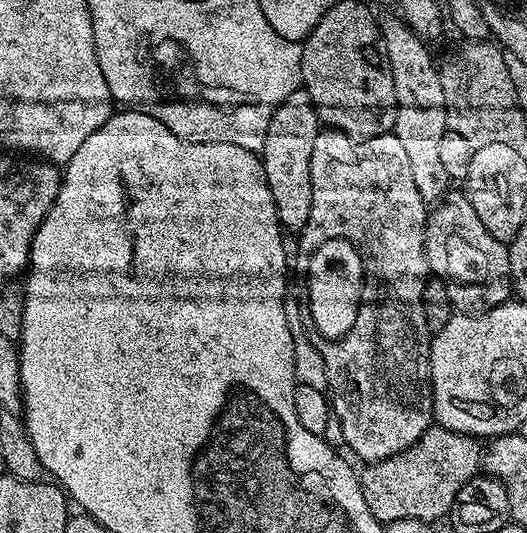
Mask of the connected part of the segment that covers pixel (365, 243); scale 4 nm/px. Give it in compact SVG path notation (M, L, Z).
M321 128L320 134L314 139L314 155L310 155L310 183L312 184L312 198L310 199L310 219L304 229L299 230L300 249L304 255L309 255L326 243L332 237L340 237L348 240L357 249L361 256L361 263L366 270L366 284L363 290L363 300L360 302L360 310L357 319L350 331L339 340L320 339L315 342L317 351L322 357L328 376L327 394L330 398L332 412L338 423L342 425L342 434L345 436L344 444L356 457L361 457L361 462L371 463L381 461L387 457L398 455L406 451L419 437L434 423L432 411L432 339L433 330L428 327L426 311L424 310L424 289L430 280L430 262L426 259L426 247L424 246L424 226L428 220L429 210L418 195L418 187L414 183L414 175L410 172L410 162L406 155L406 147L397 139L395 132L383 133L372 137L369 141L358 141L347 137L338 129Z

